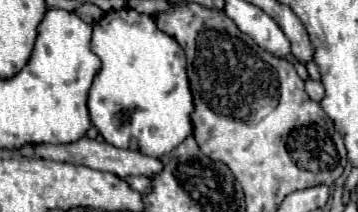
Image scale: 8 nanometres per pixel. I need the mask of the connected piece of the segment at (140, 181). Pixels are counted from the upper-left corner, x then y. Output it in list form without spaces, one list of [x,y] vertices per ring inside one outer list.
[[[129,176],[129,178],[125,178],[129,184],[131,184],[131,188],[133,190],[137,190],[137,192],[141,192],[141,194],[149,194],[151,192],[151,178],[147,178],[147,176]]]

